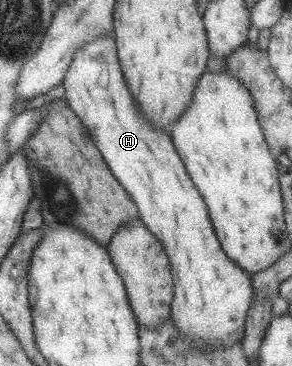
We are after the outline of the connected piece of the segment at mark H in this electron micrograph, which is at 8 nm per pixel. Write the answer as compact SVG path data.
M113 34L100 35L99 38L82 44L74 52L61 84L67 105L76 113L88 131L115 180L120 182L122 189L138 206L138 217L144 223L144 227L162 244L170 263L173 298L169 318L176 331L188 337L192 343L198 343L202 347L212 347L212 349L214 347L222 349L242 342L246 313L253 297L250 274L243 271L222 251L206 205L191 182L182 159L170 140L170 135L164 129L150 125L138 113L136 101L132 99L122 76Z

